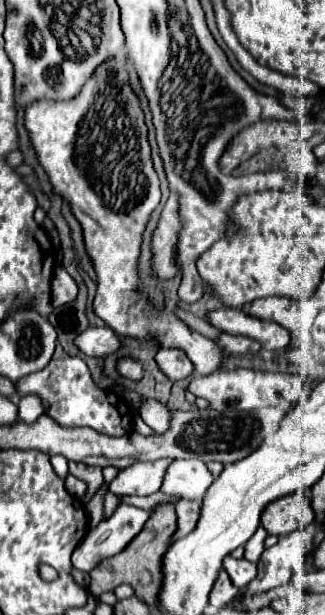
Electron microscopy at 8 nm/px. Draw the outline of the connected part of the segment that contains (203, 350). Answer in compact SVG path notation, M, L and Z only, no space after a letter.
M120 56L118 60L110 60L108 64L96 68L92 80L88 80L80 96L76 96L74 100L68 100L64 104L40 102L28 106L24 114L26 120L24 126L28 130L28 138L36 152L38 164L44 168L54 194L58 194L62 200L68 200L72 214L82 226L84 248L96 270L96 294L92 302L96 316L100 316L106 322L106 326L110 326L120 336L134 336L134 338L156 336L160 340L160 346L172 346L184 350L192 360L196 374L206 376L216 372L222 364L224 354L218 348L218 344L190 330L168 310L156 314L148 304L148 300L138 292L136 262L140 256L140 236L144 232L148 216L160 202L160 184L150 160L144 114L140 110L138 96L132 92L132 88L126 82L128 78L126 62L128 62L126 56Z

